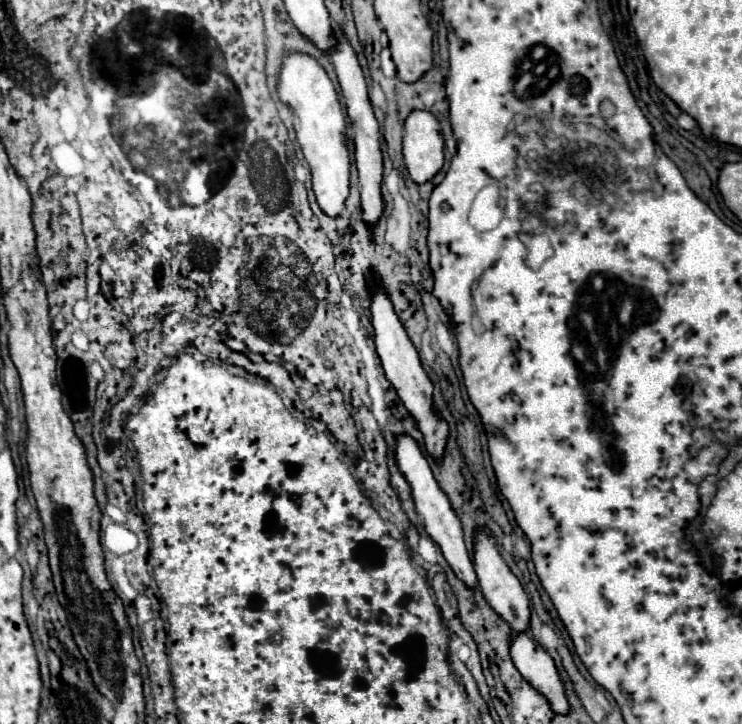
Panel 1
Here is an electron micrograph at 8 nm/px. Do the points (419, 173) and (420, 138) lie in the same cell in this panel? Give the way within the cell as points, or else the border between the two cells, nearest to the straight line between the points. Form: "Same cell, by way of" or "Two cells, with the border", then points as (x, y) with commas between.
Same cell, by way of (413, 156)

